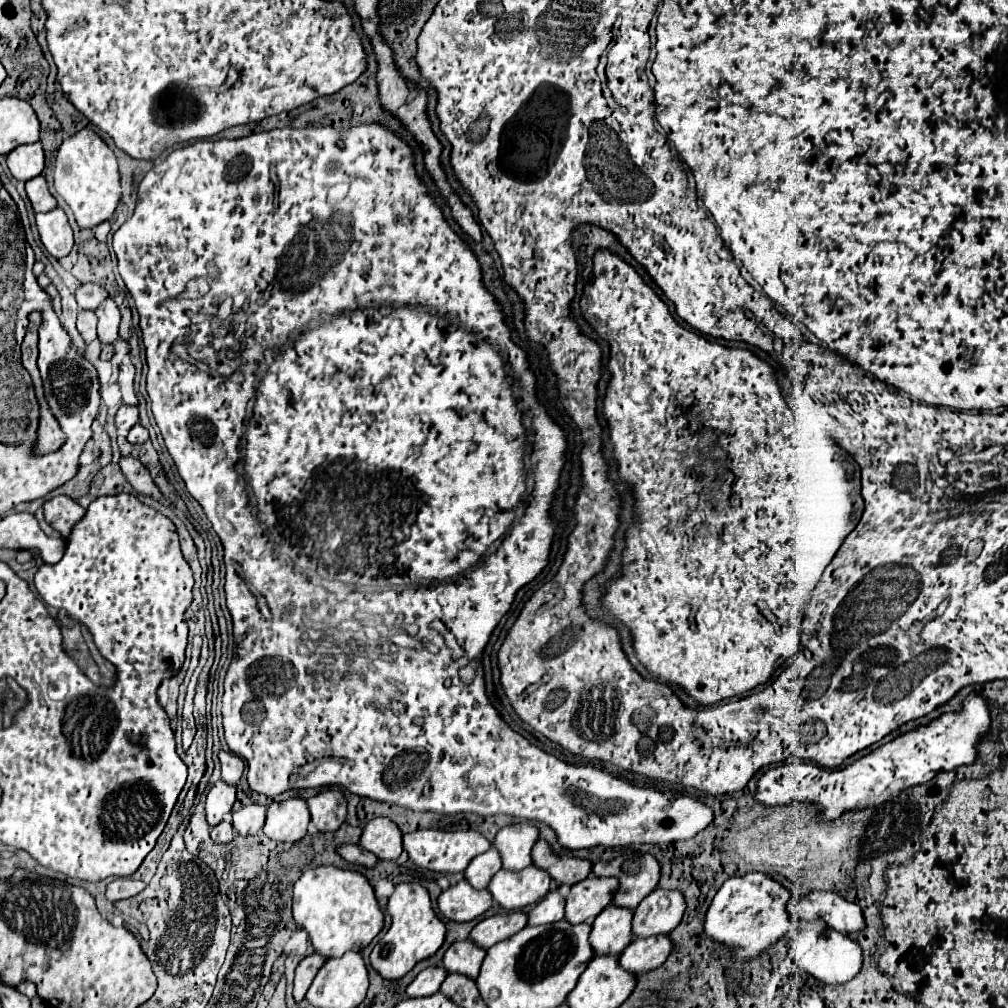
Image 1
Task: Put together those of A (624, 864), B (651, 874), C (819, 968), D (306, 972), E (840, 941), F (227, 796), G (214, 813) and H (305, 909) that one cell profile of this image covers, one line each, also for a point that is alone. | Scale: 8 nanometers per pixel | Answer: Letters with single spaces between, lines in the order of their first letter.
A B
C E
D
F G
H

